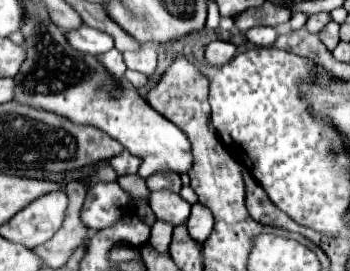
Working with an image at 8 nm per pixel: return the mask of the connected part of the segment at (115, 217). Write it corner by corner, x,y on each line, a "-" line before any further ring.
97,183
85,197
81,219
93,231
107,229
109,225
115,225
115,221
119,221
121,209
129,205
131,199
119,187
119,183

